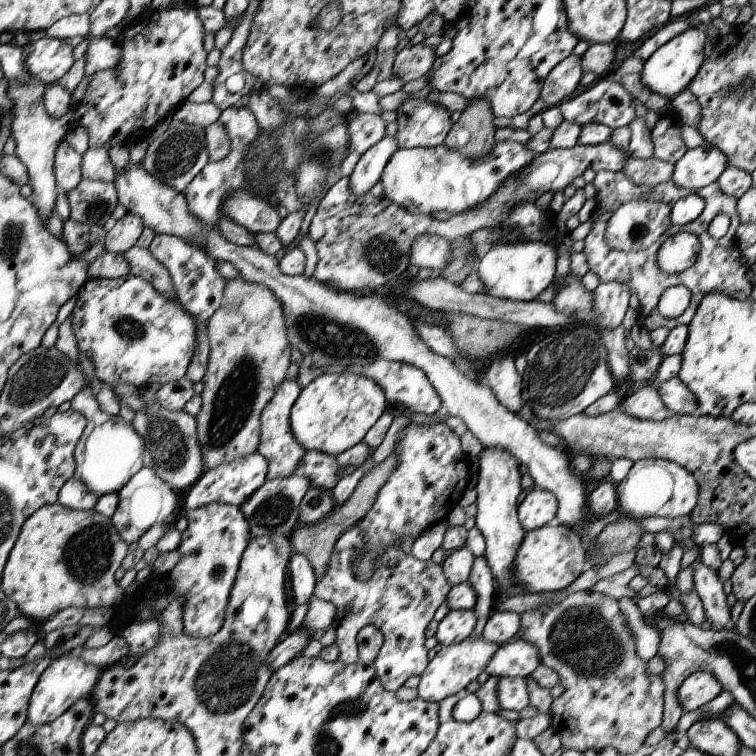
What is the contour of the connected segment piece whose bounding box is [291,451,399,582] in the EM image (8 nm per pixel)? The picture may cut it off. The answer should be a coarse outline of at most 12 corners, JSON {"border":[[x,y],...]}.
{"border":[[392,451],[370,463],[354,492],[318,524],[297,525],[294,552],[303,554],[317,582],[336,541],[372,508],[397,469]]}

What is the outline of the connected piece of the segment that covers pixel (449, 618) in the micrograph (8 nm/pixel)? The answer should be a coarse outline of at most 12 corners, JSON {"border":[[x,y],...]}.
{"border":[[473,610],[449,611],[435,637],[443,646],[466,640],[476,626]]}

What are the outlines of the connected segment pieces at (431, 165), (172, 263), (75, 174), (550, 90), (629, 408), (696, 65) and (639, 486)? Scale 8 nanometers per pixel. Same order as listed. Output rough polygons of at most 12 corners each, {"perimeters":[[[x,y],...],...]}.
{"perimeters":[[[498,142],[479,163],[398,148],[379,182],[411,213],[480,206],[535,156]],[[155,235],[182,308],[204,323],[228,282],[203,247]],[[66,140],[55,154],[60,191],[74,190],[83,179],[82,155]],[[581,56],[561,60],[544,81],[544,109],[579,91]],[[644,384],[622,400],[619,410],[640,420],[674,415],[657,386]],[[692,26],[645,60],[643,86],[672,100],[706,58],[706,33]],[[666,459],[635,462],[617,484],[634,520],[690,515],[694,475]]]}

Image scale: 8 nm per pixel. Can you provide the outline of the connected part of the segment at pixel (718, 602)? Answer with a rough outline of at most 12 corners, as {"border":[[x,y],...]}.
{"border":[[699,558],[693,588],[716,631],[734,630],[721,578]]}

